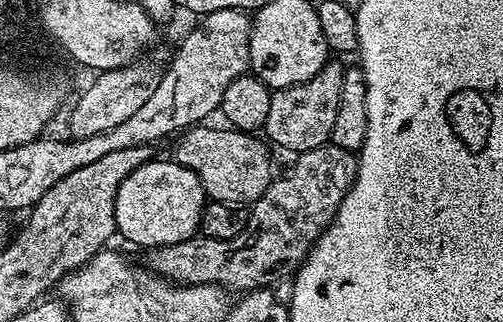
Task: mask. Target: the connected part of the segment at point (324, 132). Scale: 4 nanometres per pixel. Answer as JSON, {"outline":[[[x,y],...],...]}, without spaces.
{"outline":[[[330,60],[302,84],[288,86],[285,90],[272,90],[270,113],[264,121],[262,134],[273,147],[293,150],[293,155],[299,156],[319,146],[329,145],[334,120],[338,116],[338,100],[342,96],[345,72],[345,67],[336,62],[339,61]]]}

